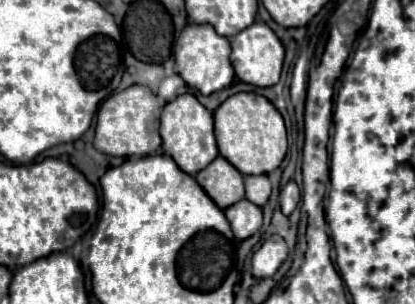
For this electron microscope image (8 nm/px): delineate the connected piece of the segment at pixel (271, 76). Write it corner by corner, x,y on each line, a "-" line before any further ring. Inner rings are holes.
252,23
244,31
240,31
236,37
232,37
230,61
240,81
256,85
256,87
272,87
278,83
280,73
282,73
284,45
266,23

